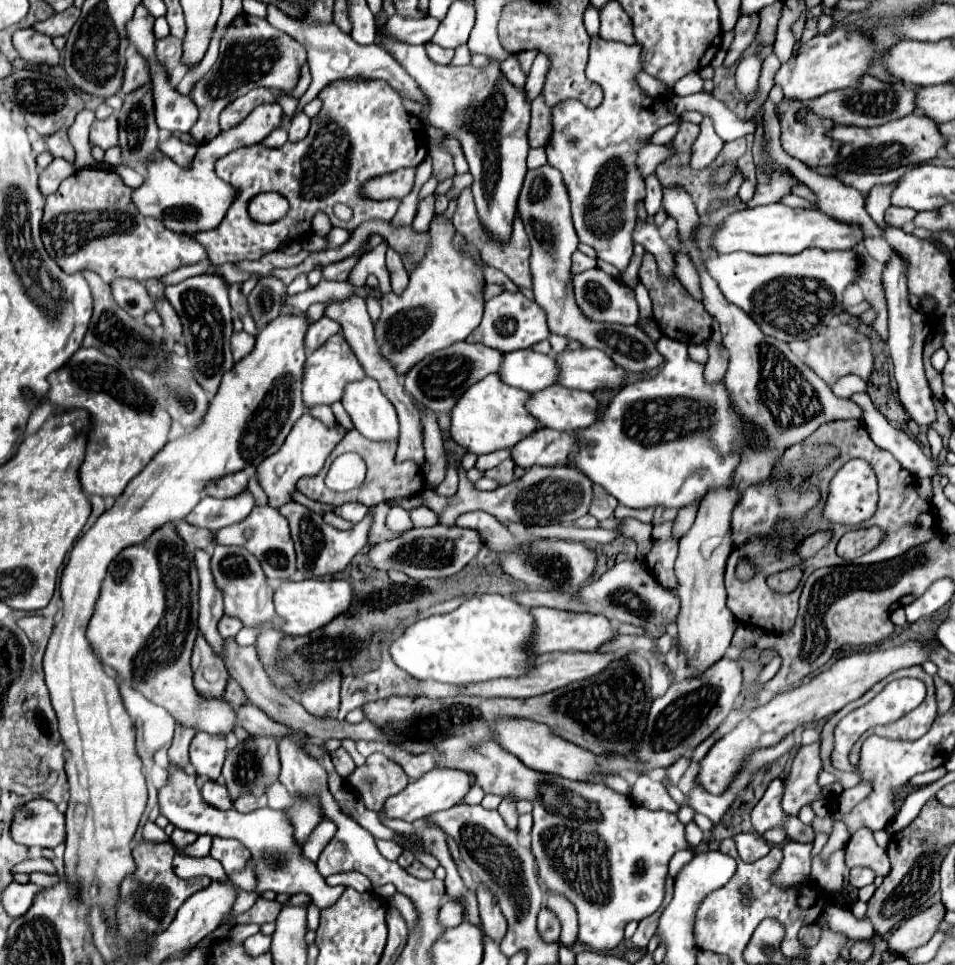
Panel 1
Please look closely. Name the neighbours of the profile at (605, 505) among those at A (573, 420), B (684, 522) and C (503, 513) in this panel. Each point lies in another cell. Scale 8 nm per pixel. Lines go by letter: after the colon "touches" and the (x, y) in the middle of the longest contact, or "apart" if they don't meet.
A: apart
B: apart
C: touches (591, 498)

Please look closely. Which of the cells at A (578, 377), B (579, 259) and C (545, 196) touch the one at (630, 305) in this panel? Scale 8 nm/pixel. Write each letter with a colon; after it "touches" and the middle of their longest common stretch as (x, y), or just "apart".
A: apart
B: touches (584, 271)
C: touches (592, 319)

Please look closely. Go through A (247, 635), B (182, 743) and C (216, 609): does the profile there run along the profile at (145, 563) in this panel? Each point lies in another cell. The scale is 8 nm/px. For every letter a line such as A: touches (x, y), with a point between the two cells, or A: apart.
A: apart
B: touches (187, 727)
C: touches (198, 590)

